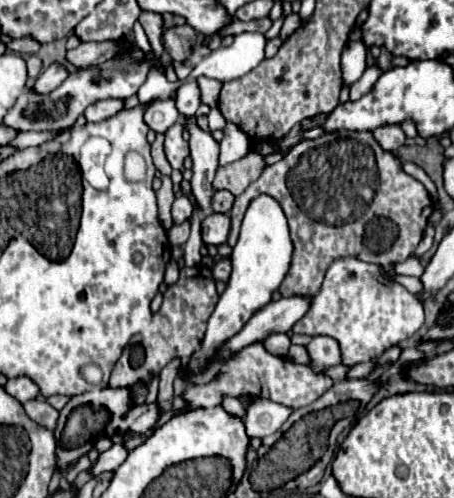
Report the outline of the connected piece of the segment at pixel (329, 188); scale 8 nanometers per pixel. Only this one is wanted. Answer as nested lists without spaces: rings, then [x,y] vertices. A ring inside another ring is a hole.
[[[323,133],[317,139],[303,139],[295,143],[287,155],[283,155],[281,161],[267,165],[261,173],[261,177],[251,183],[239,197],[235,197],[233,209],[229,213],[231,217],[231,233],[227,239],[229,247],[235,247],[237,237],[239,237],[239,227],[243,221],[243,215],[257,195],[267,193],[275,197],[281,207],[285,209],[285,215],[289,219],[289,229],[291,229],[291,239],[295,245],[293,251],[293,261],[287,277],[283,279],[279,291],[283,297],[291,295],[315,295],[321,289],[323,277],[327,267],[335,259],[343,257],[355,257],[367,263],[375,265],[387,265],[387,263],[401,263],[407,257],[413,255],[415,247],[419,245],[425,225],[435,211],[433,201],[427,193],[427,189],[411,175],[403,171],[403,159],[395,157],[395,153],[387,153],[385,149],[379,149],[379,143],[375,141],[373,133]],[[301,225],[311,225],[313,235],[309,241],[301,241],[297,231]]]

